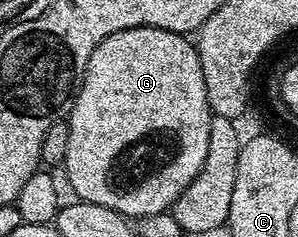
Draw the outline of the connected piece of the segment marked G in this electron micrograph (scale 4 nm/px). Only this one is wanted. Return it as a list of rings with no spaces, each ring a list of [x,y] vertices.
[[[138,26],[117,32],[101,44],[89,56],[87,71],[83,77],[83,85],[78,94],[75,95],[75,102],[71,106],[71,113],[67,127],[69,128],[69,152],[65,163],[67,170],[67,182],[76,199],[93,204],[105,204],[105,208],[113,208],[121,212],[129,220],[148,218],[154,214],[165,214],[174,206],[177,196],[189,188],[189,184],[197,175],[202,172],[203,165],[207,163],[209,152],[209,128],[213,113],[209,100],[206,98],[205,76],[202,75],[201,60],[196,50],[196,43],[190,37],[178,34],[177,32],[165,32],[165,28],[153,28],[152,26]]]

